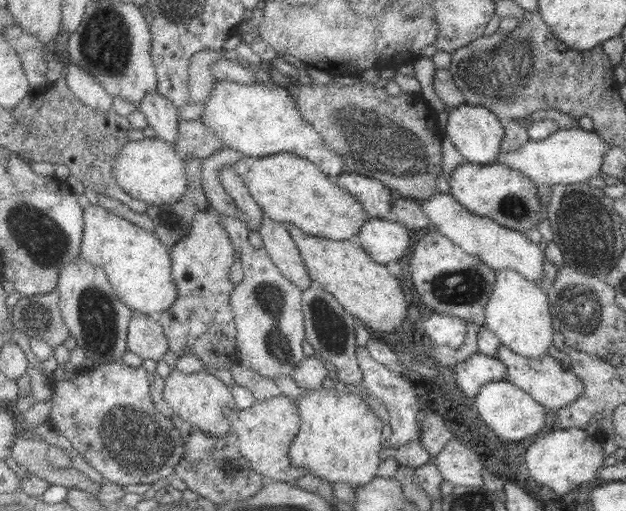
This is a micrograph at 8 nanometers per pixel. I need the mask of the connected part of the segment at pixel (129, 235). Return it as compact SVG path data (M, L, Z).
M99 203L86 209L83 257L109 273L117 293L137 313L157 318L169 311L180 298L180 288L173 273L171 247L156 234L141 228L140 224L113 214Z

